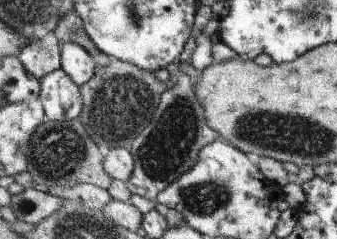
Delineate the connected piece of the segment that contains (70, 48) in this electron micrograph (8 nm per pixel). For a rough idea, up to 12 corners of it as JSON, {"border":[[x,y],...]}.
{"border":[[76,42],[61,46],[62,68],[79,85],[96,75],[93,55]]}

